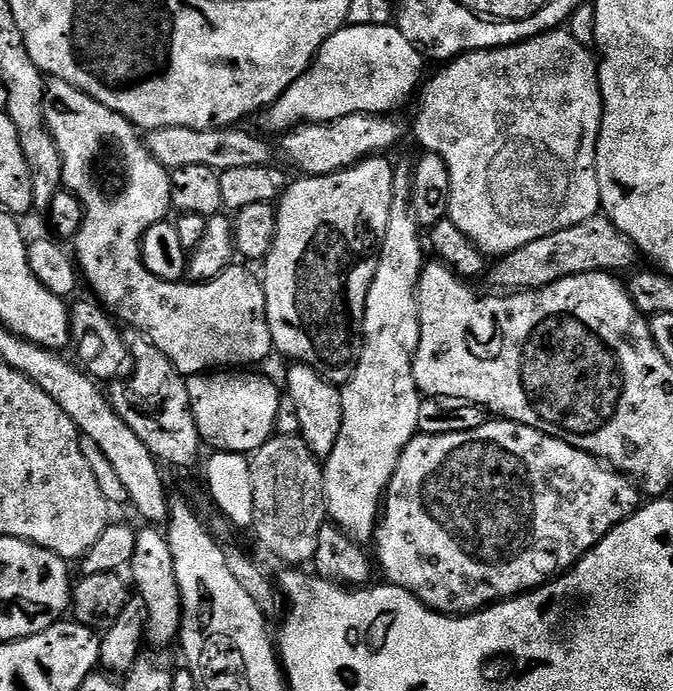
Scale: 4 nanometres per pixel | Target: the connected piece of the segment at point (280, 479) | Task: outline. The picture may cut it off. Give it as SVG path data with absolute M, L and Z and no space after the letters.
M281 399L275 431L279 434L269 437L250 460L254 482L252 528L265 550L285 560L285 565L308 566L316 559L318 530L326 523L324 470L310 446L297 434L300 423L292 400Z

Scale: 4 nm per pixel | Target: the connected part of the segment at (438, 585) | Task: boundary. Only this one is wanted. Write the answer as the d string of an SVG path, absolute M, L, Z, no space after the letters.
M492 418L487 424L478 426L478 430L466 430L462 434L418 434L406 446L394 472L394 478L388 484L382 515L376 525L374 556L378 561L379 571L380 568L384 571L383 579L387 583L406 589L411 596L417 596L426 607L434 609L435 612L442 612L446 616L462 616L469 612L478 612L481 608L495 604L497 600L510 600L513 596L531 592L533 588L540 588L549 580L563 576L568 569L575 568L591 548L598 546L598 542L602 542L602 538L610 534L610 530L614 530L635 514L642 504L640 496L642 497L641 489L629 477L605 464L597 456L578 450L542 430L534 430L512 420Z

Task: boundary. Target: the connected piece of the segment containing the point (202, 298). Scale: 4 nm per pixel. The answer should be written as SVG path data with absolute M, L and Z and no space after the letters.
M49 79L44 85L44 117L48 123L48 129L52 131L54 142L58 146L58 154L62 154L62 162L64 163L62 166L64 188L67 191L73 192L80 199L80 204L84 208L84 221L80 227L80 233L78 233L74 241L74 259L86 284L92 287L93 293L91 292L91 295L121 325L129 324L132 330L135 330L139 335L143 336L145 340L149 340L151 344L158 346L158 350L162 350L162 354L166 354L166 358L170 358L170 362L185 378L196 376L200 373L215 373L217 370L244 370L249 367L247 364L260 364L268 355L273 355L272 335L270 334L268 319L266 318L266 294L264 293L264 285L261 277L257 273L255 276L254 273L247 272L244 268L233 266L213 280L203 282L177 282L174 280L163 280L154 274L150 274L150 270L144 265L140 247L144 241L146 230L150 230L150 226L154 226L158 221L165 219L169 215L167 212L171 213L173 211L172 195L170 194L172 178L169 169L160 165L158 158L154 158L154 154L150 154L145 137L141 135L136 125L131 124L122 114L118 114L114 110L102 106L102 102L90 98L82 90L78 90L61 80L54 79Z

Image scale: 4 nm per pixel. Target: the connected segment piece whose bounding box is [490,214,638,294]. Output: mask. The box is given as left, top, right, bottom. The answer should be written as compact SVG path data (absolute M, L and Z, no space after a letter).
M597 214L586 222L578 222L578 226L546 234L546 238L534 238L534 242L499 257L491 265L490 275L492 274L493 282L500 287L497 289L515 294L545 288L562 278L578 274L591 272L624 274L635 260L638 260L638 253L631 238L622 234L622 230L618 230L618 226L614 226L614 222L607 216Z

